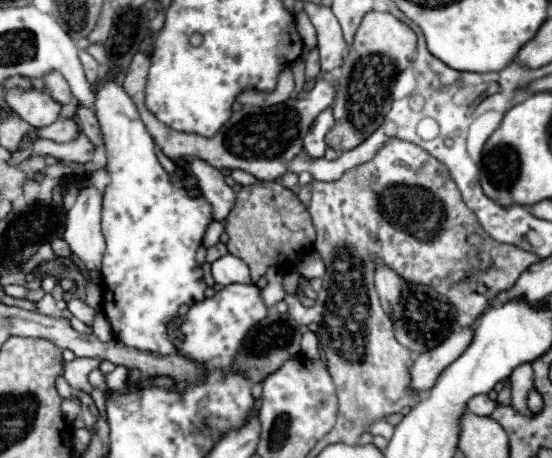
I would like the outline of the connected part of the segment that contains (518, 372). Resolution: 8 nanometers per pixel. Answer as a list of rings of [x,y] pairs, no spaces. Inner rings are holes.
[[[529,362],[517,366],[513,370],[513,374],[509,377],[511,384],[511,403],[510,405],[525,414],[525,416],[531,416],[531,412],[527,410],[527,402],[523,402],[523,388],[531,388],[533,386],[533,368]]]

